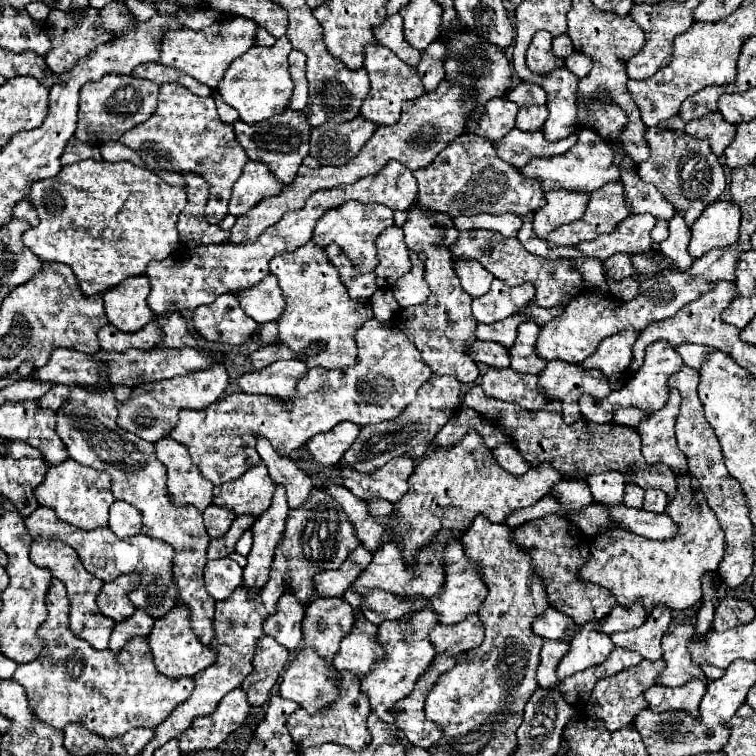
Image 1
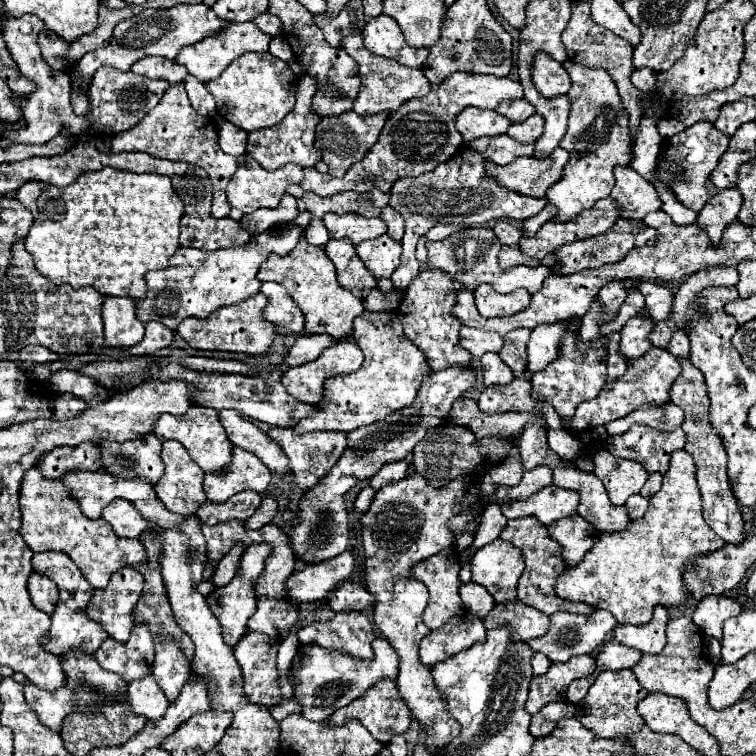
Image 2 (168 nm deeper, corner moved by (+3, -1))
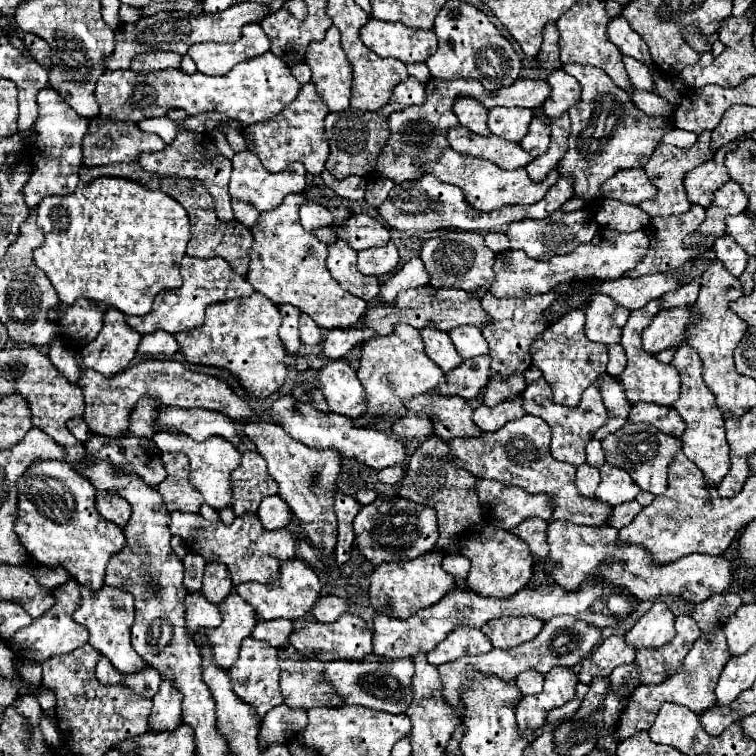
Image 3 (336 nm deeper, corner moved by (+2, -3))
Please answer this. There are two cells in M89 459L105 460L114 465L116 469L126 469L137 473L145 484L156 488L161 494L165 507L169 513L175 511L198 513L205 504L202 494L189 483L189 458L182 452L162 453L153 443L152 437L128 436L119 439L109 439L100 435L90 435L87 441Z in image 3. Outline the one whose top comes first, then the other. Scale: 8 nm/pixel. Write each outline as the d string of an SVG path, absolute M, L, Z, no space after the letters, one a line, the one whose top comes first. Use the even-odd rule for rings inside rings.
M90 435L87 441L89 459L105 460L116 469L126 469L137 473L145 484L156 488L166 479L162 452L153 443L152 437L128 436L109 439L100 435Z
M182 452L162 453L166 479L156 487L169 513L198 513L205 504L202 494L189 483L189 458Z

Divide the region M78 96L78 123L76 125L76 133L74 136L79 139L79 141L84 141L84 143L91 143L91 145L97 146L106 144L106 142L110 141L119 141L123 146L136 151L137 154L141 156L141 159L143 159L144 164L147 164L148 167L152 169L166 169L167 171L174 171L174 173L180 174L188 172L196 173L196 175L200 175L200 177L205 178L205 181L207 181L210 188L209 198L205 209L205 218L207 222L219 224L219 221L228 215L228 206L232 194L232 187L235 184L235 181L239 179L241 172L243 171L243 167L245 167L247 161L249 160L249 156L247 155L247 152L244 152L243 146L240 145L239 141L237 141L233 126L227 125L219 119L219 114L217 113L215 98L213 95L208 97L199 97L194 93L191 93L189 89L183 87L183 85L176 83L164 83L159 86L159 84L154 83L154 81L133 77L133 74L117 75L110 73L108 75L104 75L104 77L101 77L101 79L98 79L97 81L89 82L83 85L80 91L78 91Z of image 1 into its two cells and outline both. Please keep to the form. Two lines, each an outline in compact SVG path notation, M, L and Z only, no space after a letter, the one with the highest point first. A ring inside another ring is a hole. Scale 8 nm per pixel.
M110 73L97 81L89 82L78 91L78 123L74 136L79 141L102 145L119 141L123 133L147 121L158 105L160 86L147 79Z
M164 83L160 86L158 105L151 117L123 133L119 142L123 146L136 151L143 159L144 164L147 164L152 169L166 169L180 174L192 172L204 177L210 188L205 218L208 223L212 224L219 224L219 221L228 215L232 187L235 181L239 179L243 167L249 160L247 152L244 152L243 146L236 139L233 126L227 125L219 119L214 96L199 97L183 87L183 85L176 83Z

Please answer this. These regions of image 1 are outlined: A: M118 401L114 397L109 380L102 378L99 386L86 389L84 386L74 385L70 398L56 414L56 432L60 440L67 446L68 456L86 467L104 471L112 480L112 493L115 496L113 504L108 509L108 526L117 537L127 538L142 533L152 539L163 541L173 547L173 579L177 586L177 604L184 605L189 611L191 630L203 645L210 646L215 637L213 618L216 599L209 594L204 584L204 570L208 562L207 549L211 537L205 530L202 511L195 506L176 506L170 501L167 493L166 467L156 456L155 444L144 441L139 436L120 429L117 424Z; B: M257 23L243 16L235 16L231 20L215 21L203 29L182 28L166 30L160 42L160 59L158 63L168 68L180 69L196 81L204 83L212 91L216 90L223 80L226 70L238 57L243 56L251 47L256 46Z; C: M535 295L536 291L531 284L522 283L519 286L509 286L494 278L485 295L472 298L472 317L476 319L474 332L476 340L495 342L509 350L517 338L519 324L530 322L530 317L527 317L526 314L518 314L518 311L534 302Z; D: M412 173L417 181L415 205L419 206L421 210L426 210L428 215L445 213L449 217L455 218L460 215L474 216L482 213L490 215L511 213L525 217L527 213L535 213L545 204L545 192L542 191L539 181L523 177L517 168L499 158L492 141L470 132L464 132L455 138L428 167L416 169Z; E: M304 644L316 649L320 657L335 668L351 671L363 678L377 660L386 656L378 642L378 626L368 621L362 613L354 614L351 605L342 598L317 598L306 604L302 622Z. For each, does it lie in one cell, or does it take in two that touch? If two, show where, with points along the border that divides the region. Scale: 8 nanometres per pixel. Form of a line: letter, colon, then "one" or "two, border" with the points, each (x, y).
A: two, border (116, 500), (125, 500), (132, 504), (140, 513), (140, 532)
B: one
C: two, border (517, 313), (506, 315), (496, 321), (476, 324)
D: one
E: two, border (354, 614), (354, 620), (349, 631), (339, 643), (338, 649), (331, 660), (332, 662)

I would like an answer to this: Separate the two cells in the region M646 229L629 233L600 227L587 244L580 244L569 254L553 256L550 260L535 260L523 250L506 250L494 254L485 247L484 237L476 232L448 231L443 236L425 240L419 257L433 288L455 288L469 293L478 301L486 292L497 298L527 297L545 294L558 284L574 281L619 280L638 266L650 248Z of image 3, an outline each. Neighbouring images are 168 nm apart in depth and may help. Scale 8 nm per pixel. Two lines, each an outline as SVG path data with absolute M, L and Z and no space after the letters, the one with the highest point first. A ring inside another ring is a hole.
M600 227L598 234L587 244L580 244L569 254L553 256L550 260L535 260L523 250L506 250L496 254L493 263L494 280L488 287L481 287L469 293L469 297L478 301L486 292L497 298L527 297L545 294L558 284L574 281L608 281L619 280L627 276L638 266L650 248L650 238L646 229L629 233Z
M448 231L443 236L425 240L419 251L419 257L433 288L455 288L468 293L481 287L488 287L494 280L493 252L485 247L484 237L476 232Z

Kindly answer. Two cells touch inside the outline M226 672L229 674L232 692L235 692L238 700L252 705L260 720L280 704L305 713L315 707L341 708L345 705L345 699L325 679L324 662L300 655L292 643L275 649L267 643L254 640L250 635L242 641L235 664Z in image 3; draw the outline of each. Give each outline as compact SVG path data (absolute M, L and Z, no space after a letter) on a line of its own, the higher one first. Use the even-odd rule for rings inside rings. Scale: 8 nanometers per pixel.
M251 635L242 641L239 656L229 670L229 679L232 684L232 692L235 692L238 700L252 705L258 719L263 719L272 708L284 704L280 690L280 668L278 668L278 649L269 647L269 644L254 640Z
M286 643L283 648L278 649L278 668L281 695L286 707L306 713L315 707L341 708L345 705L345 699L334 691L334 686L325 679L324 662L300 655L292 643Z

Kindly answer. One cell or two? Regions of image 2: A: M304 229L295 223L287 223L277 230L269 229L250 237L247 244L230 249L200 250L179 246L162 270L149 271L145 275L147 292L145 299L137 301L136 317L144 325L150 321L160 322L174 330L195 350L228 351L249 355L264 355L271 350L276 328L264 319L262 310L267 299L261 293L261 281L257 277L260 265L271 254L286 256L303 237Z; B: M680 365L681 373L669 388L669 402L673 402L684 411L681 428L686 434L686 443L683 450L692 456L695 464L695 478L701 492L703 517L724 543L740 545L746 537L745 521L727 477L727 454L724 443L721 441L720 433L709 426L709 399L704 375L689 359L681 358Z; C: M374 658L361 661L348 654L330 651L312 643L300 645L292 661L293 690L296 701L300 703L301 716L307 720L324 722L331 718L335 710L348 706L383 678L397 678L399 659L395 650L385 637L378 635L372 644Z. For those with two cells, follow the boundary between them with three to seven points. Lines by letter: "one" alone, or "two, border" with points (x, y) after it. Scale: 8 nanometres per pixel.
A: two, border (260, 293), (236, 303), (221, 305), (206, 317), (186, 317), (177, 326), (176, 331)
B: one
C: one

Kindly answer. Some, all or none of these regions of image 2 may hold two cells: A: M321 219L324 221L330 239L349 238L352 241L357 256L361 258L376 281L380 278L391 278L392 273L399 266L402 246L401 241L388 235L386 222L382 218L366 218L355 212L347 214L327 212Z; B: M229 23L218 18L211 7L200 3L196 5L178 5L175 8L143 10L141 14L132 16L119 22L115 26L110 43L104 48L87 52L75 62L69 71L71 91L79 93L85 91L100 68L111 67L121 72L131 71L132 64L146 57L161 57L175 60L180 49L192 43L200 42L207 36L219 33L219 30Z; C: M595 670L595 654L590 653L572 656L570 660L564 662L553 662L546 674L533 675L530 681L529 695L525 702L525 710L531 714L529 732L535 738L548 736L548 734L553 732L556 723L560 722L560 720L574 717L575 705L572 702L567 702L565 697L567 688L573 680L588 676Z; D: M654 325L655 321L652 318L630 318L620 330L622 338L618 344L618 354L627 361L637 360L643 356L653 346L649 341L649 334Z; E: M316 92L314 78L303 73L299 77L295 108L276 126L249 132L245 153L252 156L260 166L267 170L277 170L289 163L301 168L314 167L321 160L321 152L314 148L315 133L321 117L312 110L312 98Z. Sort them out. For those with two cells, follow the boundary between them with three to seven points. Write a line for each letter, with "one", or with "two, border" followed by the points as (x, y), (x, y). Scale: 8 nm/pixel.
A: two, border (386, 233), (384, 232), (375, 238), (366, 239), (355, 247)
B: one
C: two, border (565, 700), (549, 701), (531, 714)
D: one
E: one

